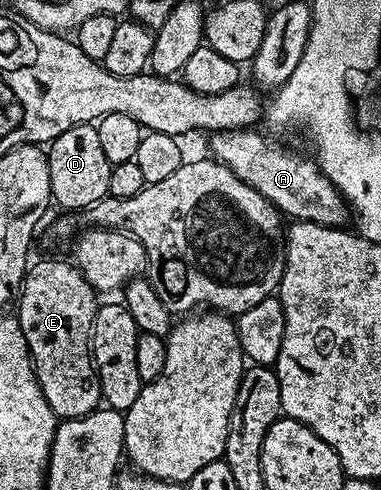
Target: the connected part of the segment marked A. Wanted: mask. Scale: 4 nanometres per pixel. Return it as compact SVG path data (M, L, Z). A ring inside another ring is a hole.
M236 128L227 132L215 132L209 140L209 155L228 166L228 170L248 182L248 186L260 190L264 198L268 198L278 207L283 217L294 222L316 222L329 228L343 227L347 223L345 220L351 219L352 212L342 196L342 191L322 173L322 169L313 159L305 160L304 157L281 148L276 141L261 136L258 130Z

